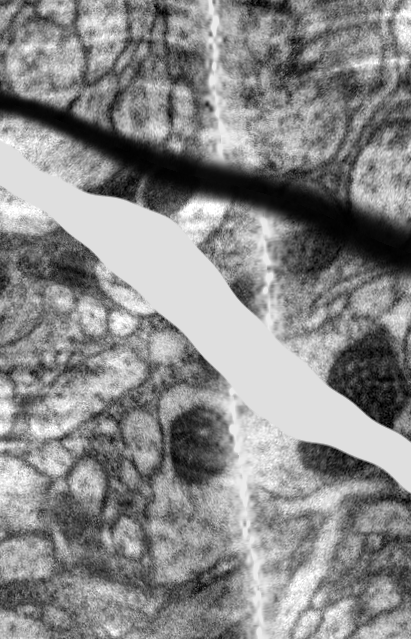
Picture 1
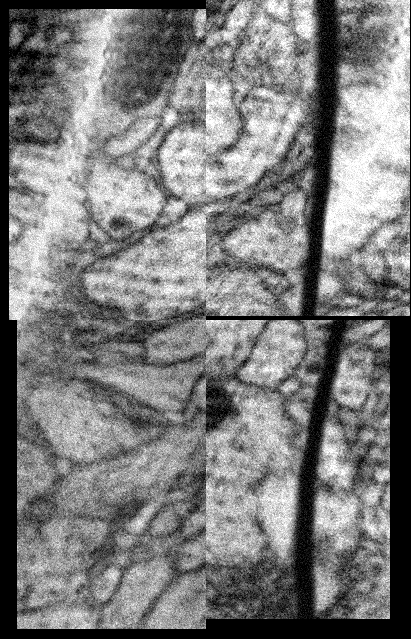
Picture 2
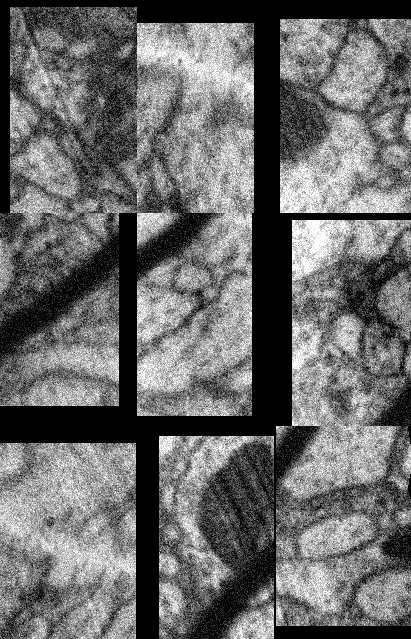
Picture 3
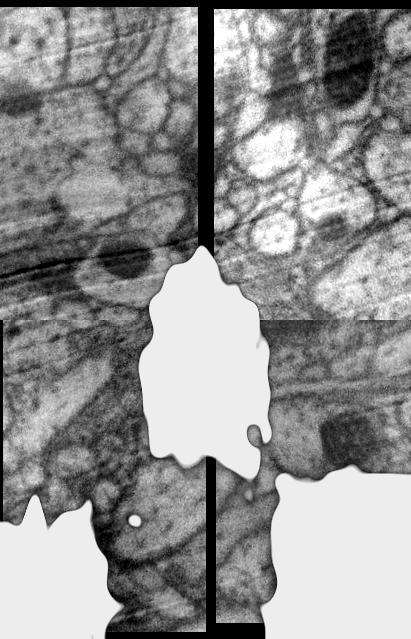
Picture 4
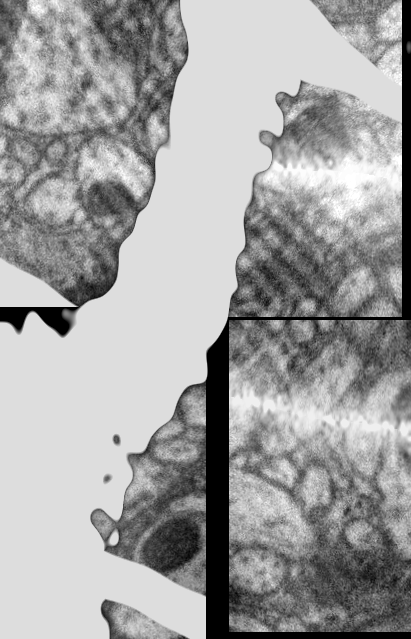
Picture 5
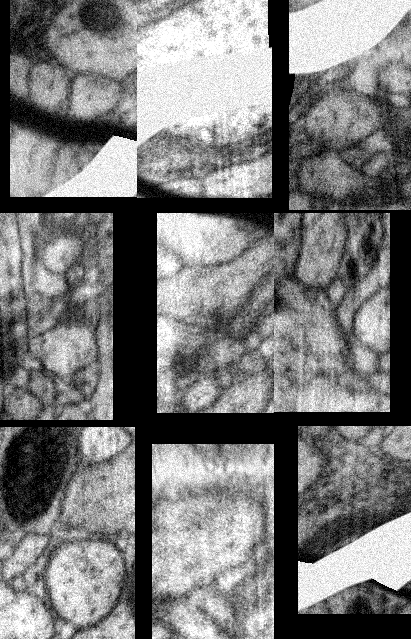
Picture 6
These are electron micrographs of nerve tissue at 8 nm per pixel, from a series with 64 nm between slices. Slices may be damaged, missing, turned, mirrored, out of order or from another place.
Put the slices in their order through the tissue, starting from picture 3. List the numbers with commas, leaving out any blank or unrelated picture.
3, 2, 6, 4, 1, 5

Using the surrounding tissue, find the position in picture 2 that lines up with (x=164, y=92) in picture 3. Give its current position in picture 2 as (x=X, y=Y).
(x=381, y=194)

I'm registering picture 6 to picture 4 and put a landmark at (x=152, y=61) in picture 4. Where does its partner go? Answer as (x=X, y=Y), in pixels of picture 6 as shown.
(x=385, y=264)

